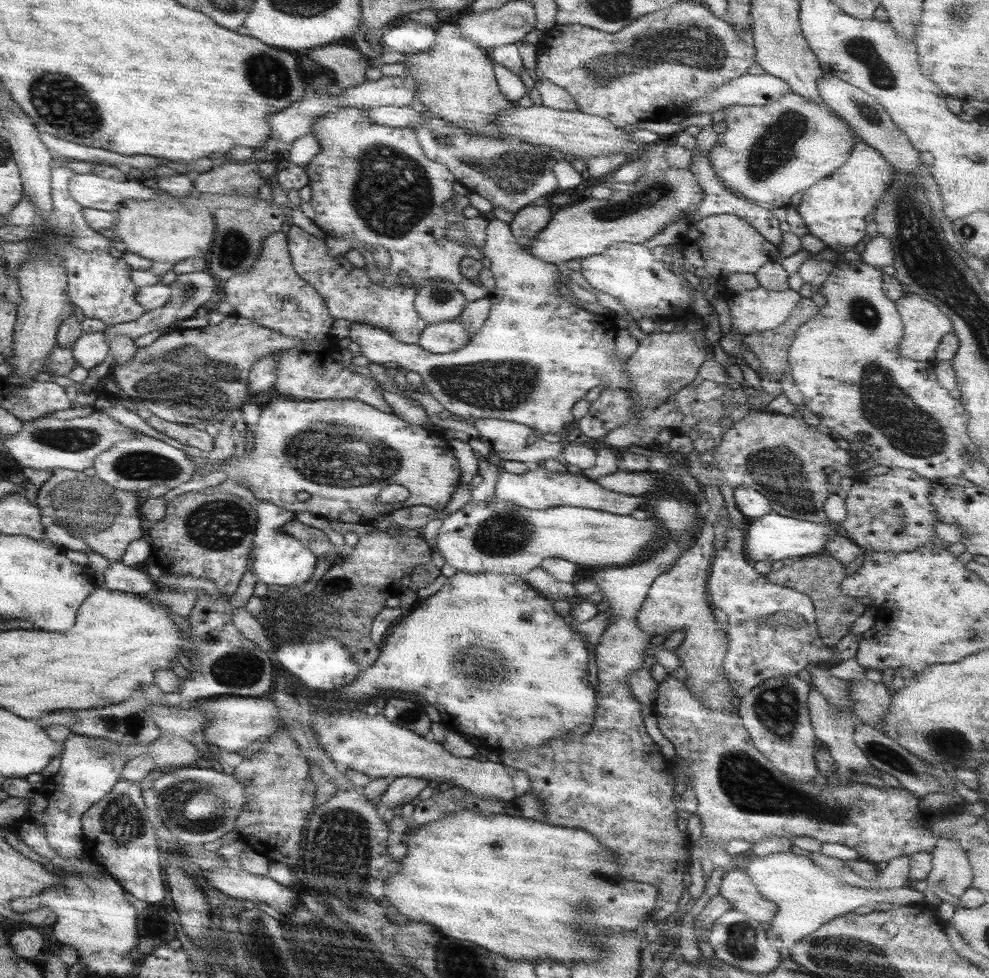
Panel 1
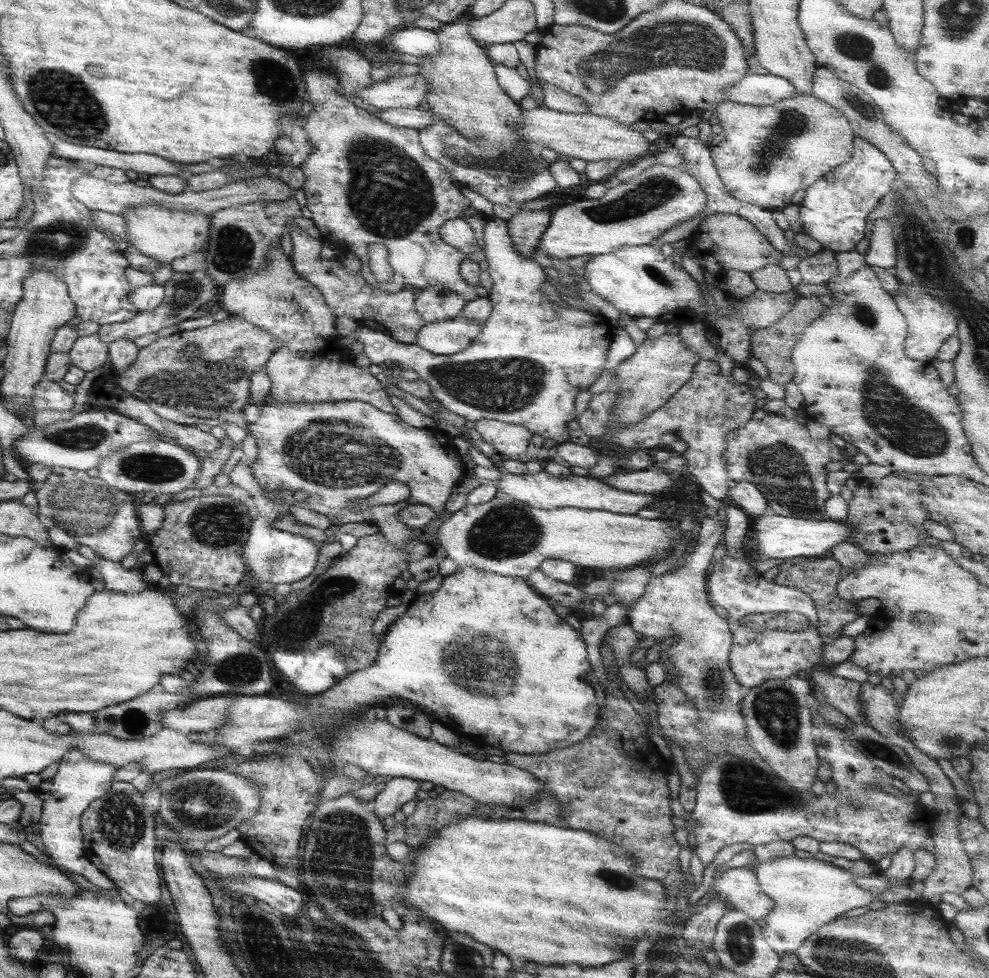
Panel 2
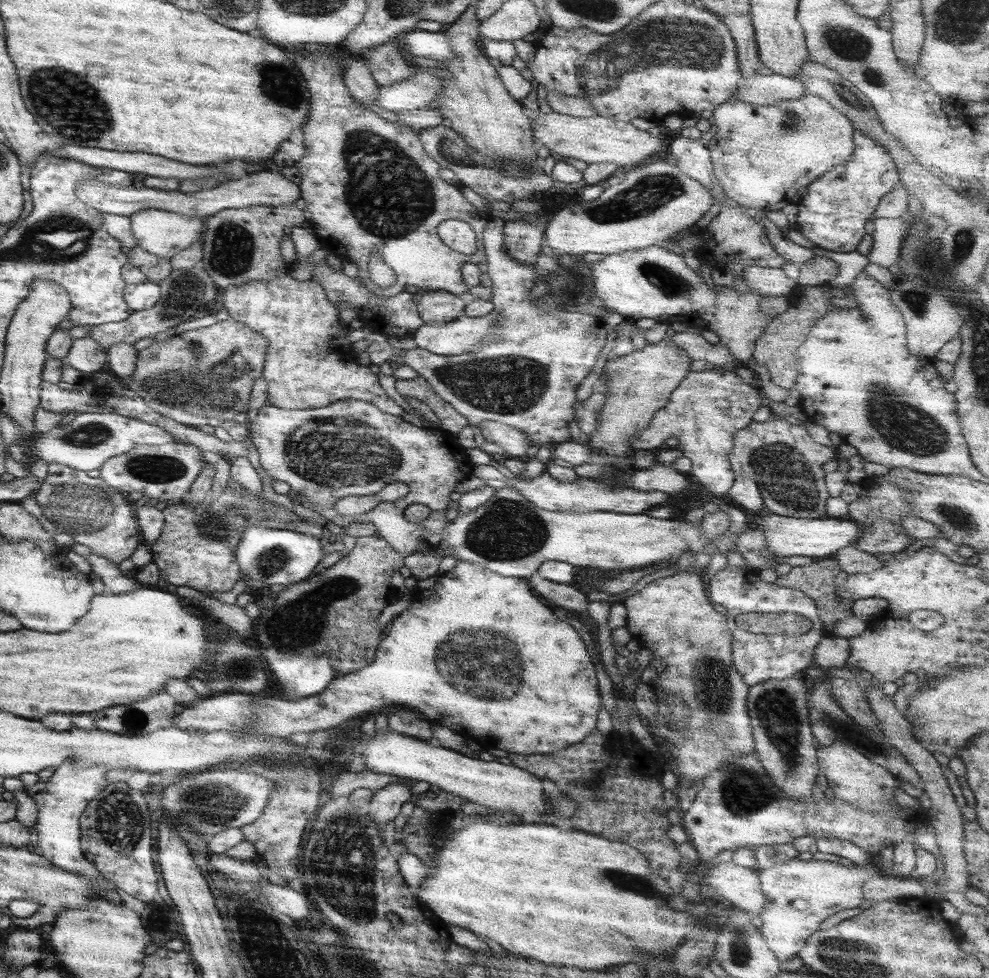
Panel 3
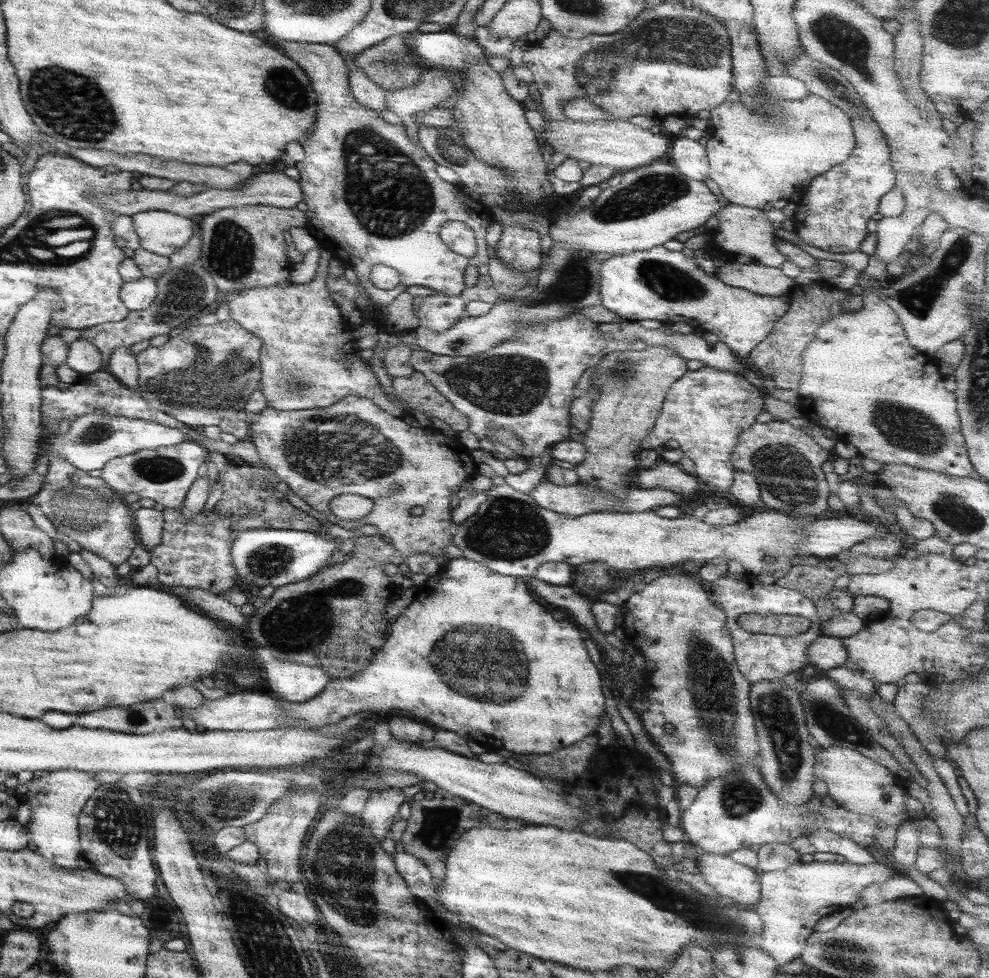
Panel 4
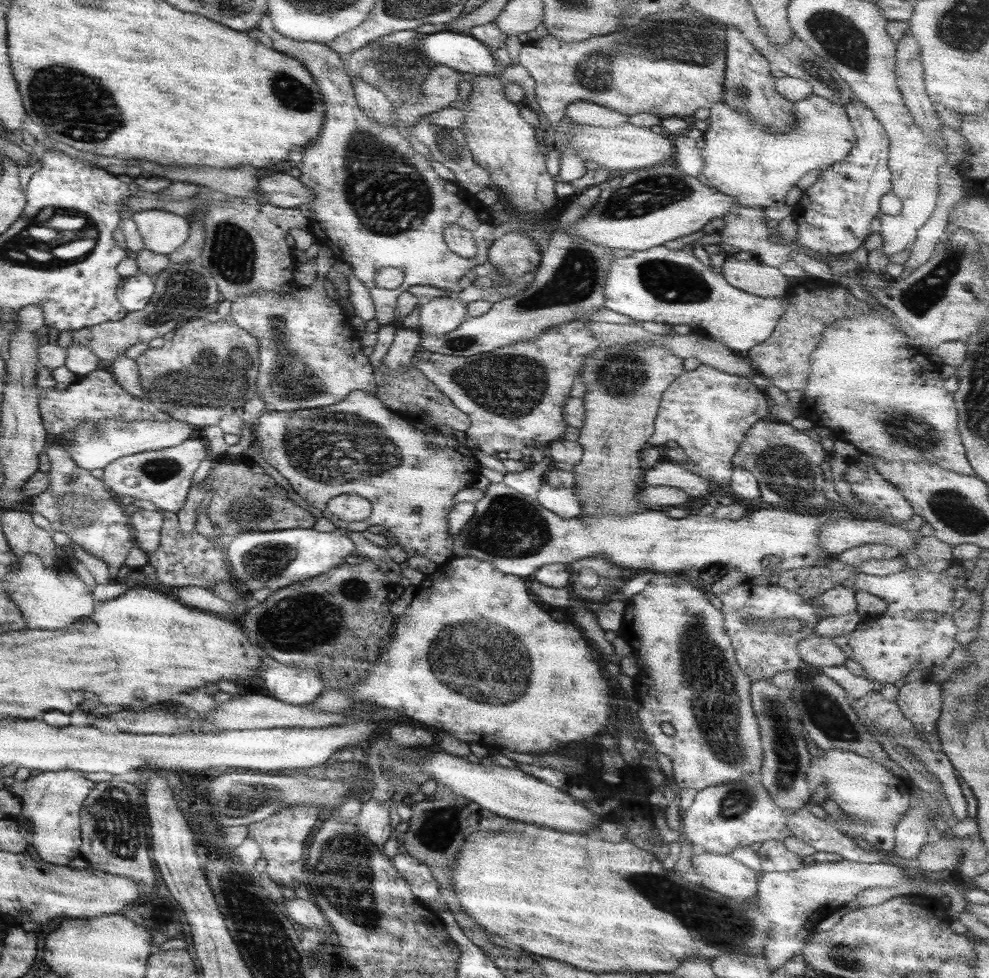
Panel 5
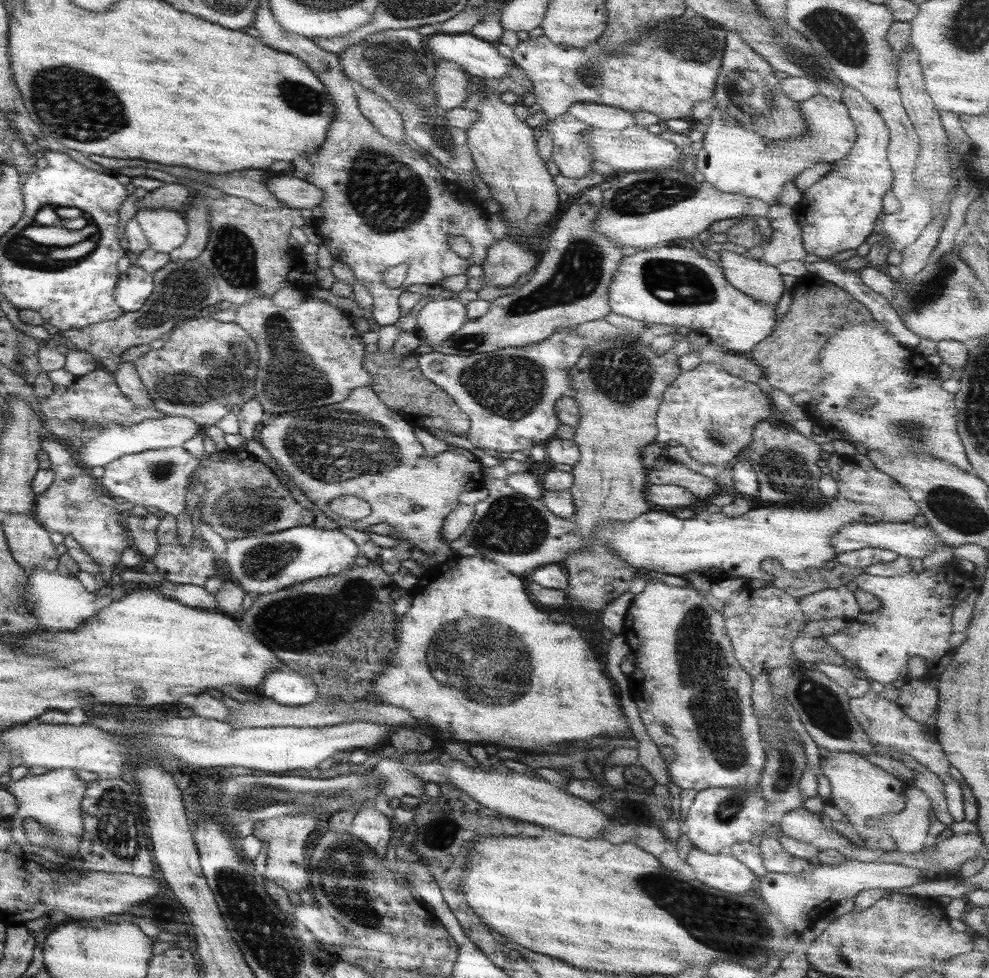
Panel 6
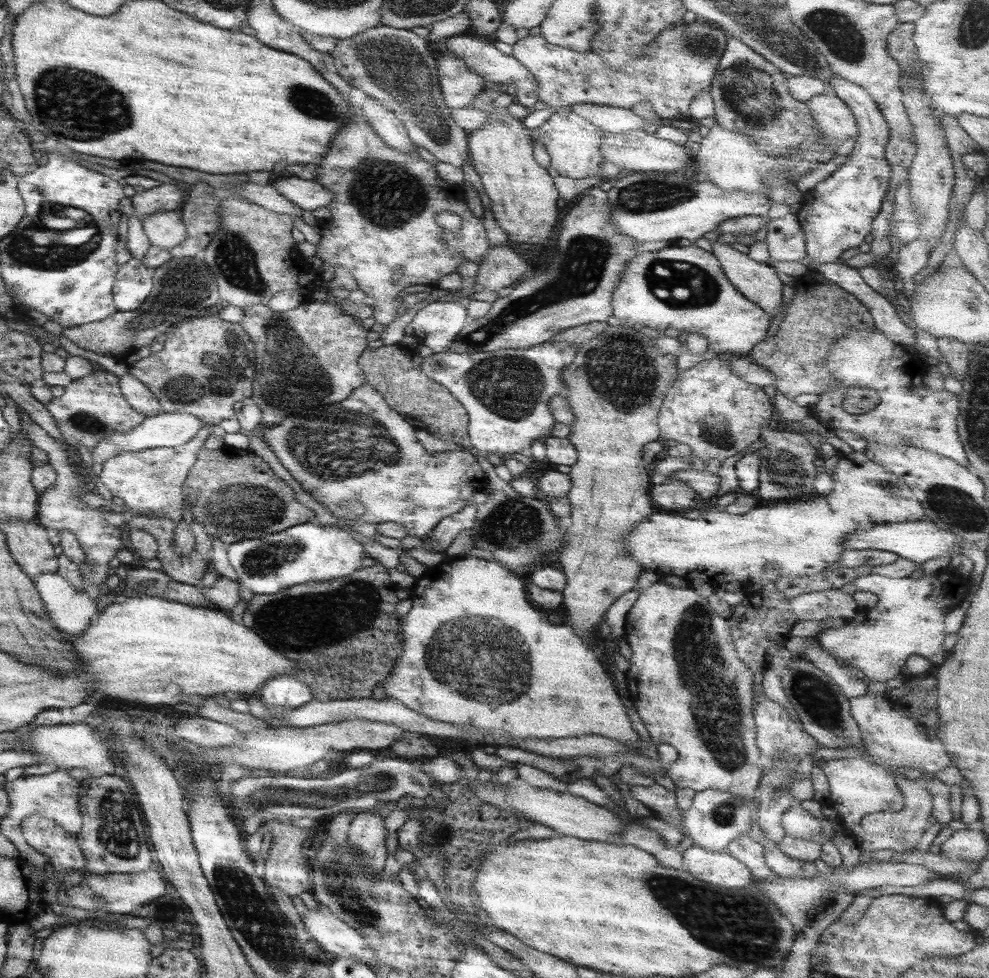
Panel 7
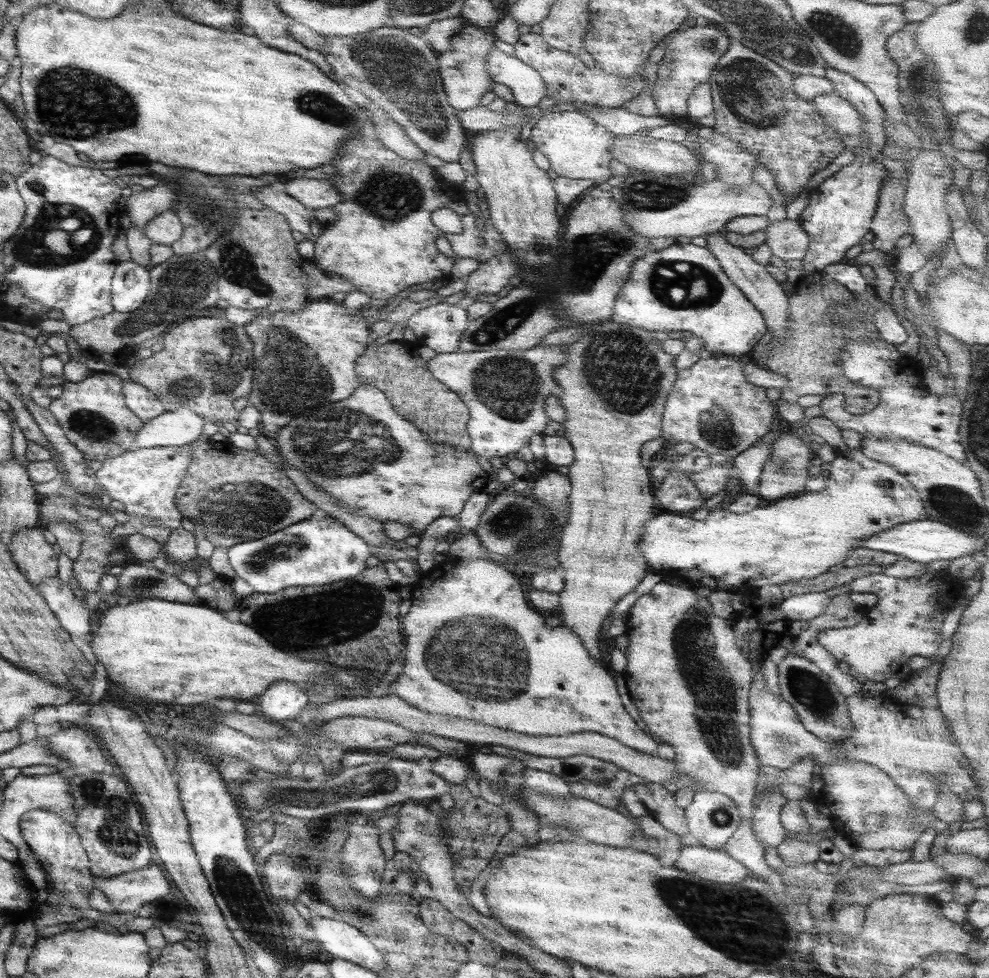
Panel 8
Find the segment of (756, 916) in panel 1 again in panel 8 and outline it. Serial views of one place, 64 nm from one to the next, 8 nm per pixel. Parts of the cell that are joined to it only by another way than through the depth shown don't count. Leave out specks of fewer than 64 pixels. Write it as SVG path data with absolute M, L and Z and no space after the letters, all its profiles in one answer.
M696 843L680 849L675 867L711 883L736 884L749 876L747 868L724 850L709 849Z

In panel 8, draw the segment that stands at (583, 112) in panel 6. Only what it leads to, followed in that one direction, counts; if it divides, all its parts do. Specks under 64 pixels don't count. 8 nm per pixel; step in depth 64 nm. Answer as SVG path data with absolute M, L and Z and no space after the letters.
M622 107L600 109L587 109L583 111L600 126L604 126L608 132L615 136L630 136L638 134L642 129L658 128L668 125L664 117L650 118L650 116L639 116L624 110Z

